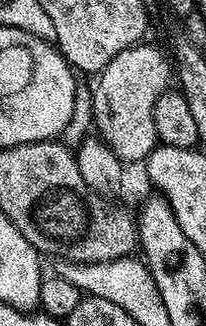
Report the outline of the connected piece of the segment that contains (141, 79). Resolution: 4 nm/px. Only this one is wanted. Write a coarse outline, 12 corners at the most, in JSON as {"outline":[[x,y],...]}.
{"outline":[[149,42],[95,77],[92,123],[125,162],[158,147],[154,102],[174,68]]}

